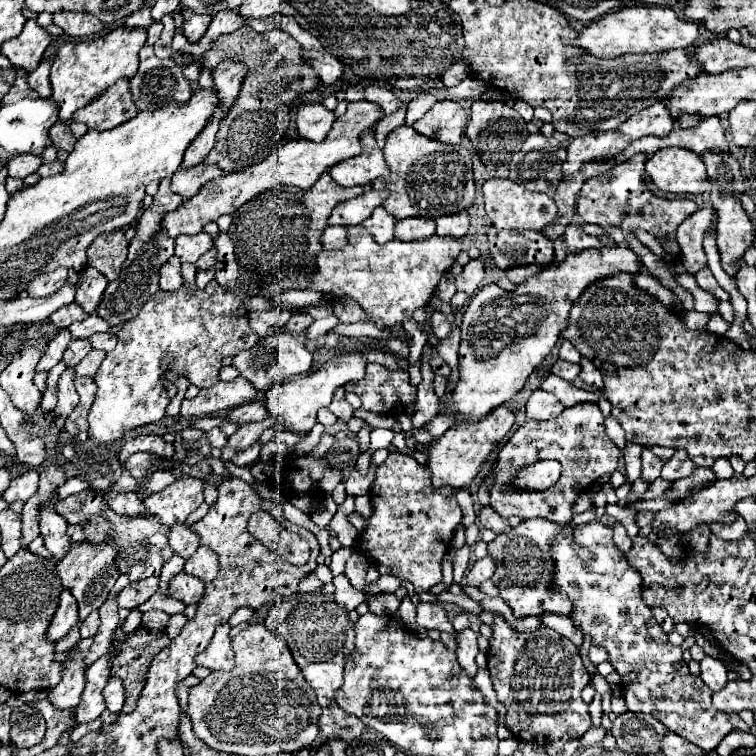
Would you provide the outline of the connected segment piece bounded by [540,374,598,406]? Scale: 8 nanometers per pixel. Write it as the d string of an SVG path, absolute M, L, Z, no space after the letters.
M554 374L548 376L546 380L542 380L540 388L548 390L548 392L554 392L560 398L560 402L564 402L564 406L574 406L574 404L580 404L580 402L598 402L596 394L584 392L584 390L576 388L574 384L564 382L562 378L558 378Z

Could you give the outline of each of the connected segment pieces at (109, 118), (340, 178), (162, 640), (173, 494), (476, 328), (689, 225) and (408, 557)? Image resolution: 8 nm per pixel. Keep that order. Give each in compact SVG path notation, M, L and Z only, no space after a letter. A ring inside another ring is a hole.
M120 80L112 86L112 90L106 90L100 98L96 98L96 102L90 102L84 110L80 110L74 120L88 124L90 130L110 130L128 122L128 118L134 118L136 114L138 108L132 102L130 86Z
M372 132L362 134L362 152L350 160L344 160L330 168L332 178L340 186L368 186L372 180L388 176L388 166L384 160L382 150L374 142Z
M144 626L136 628L132 634L122 636L116 658L112 660L112 674L124 680L126 704L122 712L132 712L138 702L138 694L146 684L146 674L152 658L168 644L166 634L152 634Z
M182 478L164 490L144 498L148 512L160 516L164 526L174 526L184 522L190 512L194 512L204 502L204 482L200 478Z
M600 242L596 248L568 254L566 260L544 266L542 272L528 276L512 292L504 292L496 284L482 286L472 296L460 324L460 382L454 390L456 420L478 422L496 406L512 400L556 346L560 332L568 326L570 308L582 292L590 284L620 272L638 274L640 264L628 242Z
M698 208L692 216L688 216L680 224L676 232L676 240L680 244L680 258L688 274L696 274L706 266L702 238L712 222L712 212L714 212L712 208Z
M392 452L378 466L376 478L370 490L374 510L368 518L368 528L360 534L360 546L370 558L392 568L400 580L412 582L416 594L428 592L442 582L442 556L450 550L454 528L462 520L454 492L450 486L434 488L430 472L400 452ZM386 478L392 482L386 482ZM388 494L392 494L392 508L388 508Z

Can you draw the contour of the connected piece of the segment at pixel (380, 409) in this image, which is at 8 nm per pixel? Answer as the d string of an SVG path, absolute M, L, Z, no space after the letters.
M368 364L364 380L350 382L344 389L358 394L362 408L376 414L394 414L416 402L408 370L392 372L382 364Z

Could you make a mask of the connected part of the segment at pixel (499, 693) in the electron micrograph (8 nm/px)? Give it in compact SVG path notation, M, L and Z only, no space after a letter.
M494 614L488 670L496 698L506 706L504 724L518 740L544 746L562 738L580 738L592 726L588 704L580 698L582 688L590 682L590 674L582 664L578 648L556 630L546 632L540 628L534 632L516 632L500 614Z

